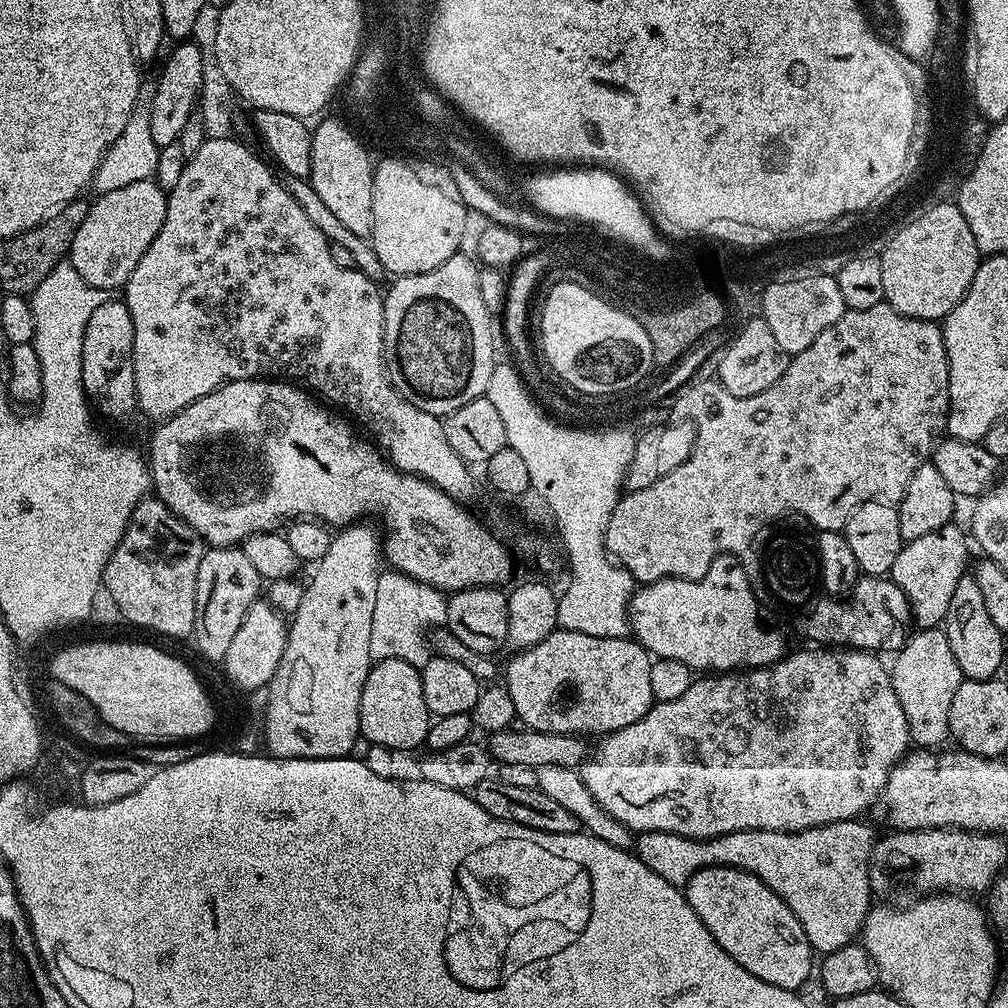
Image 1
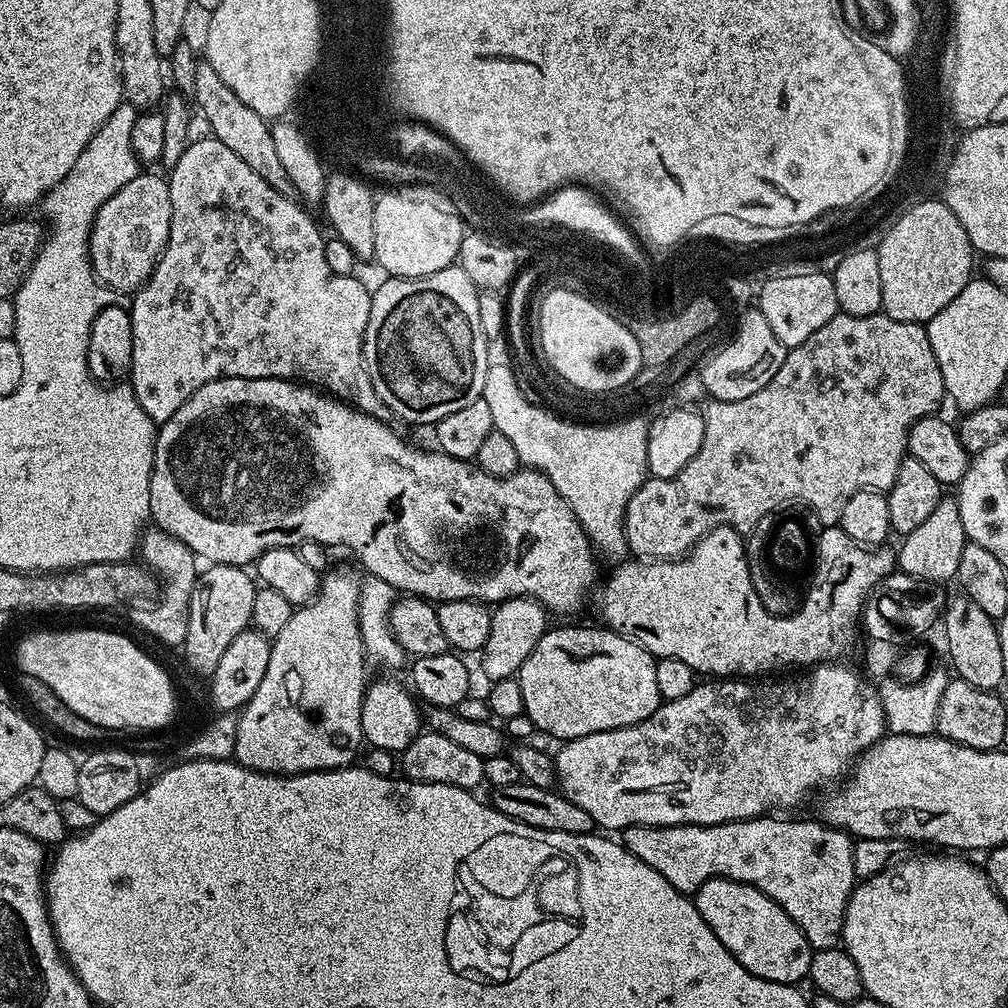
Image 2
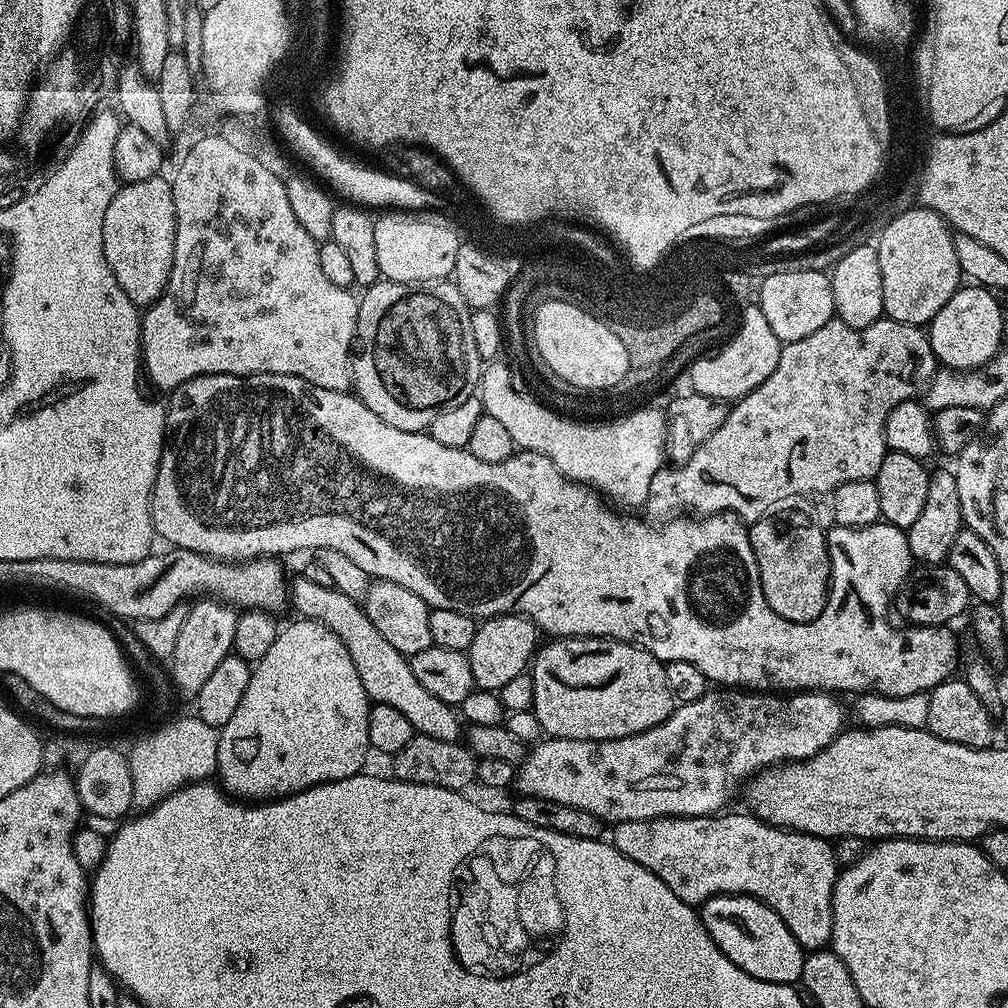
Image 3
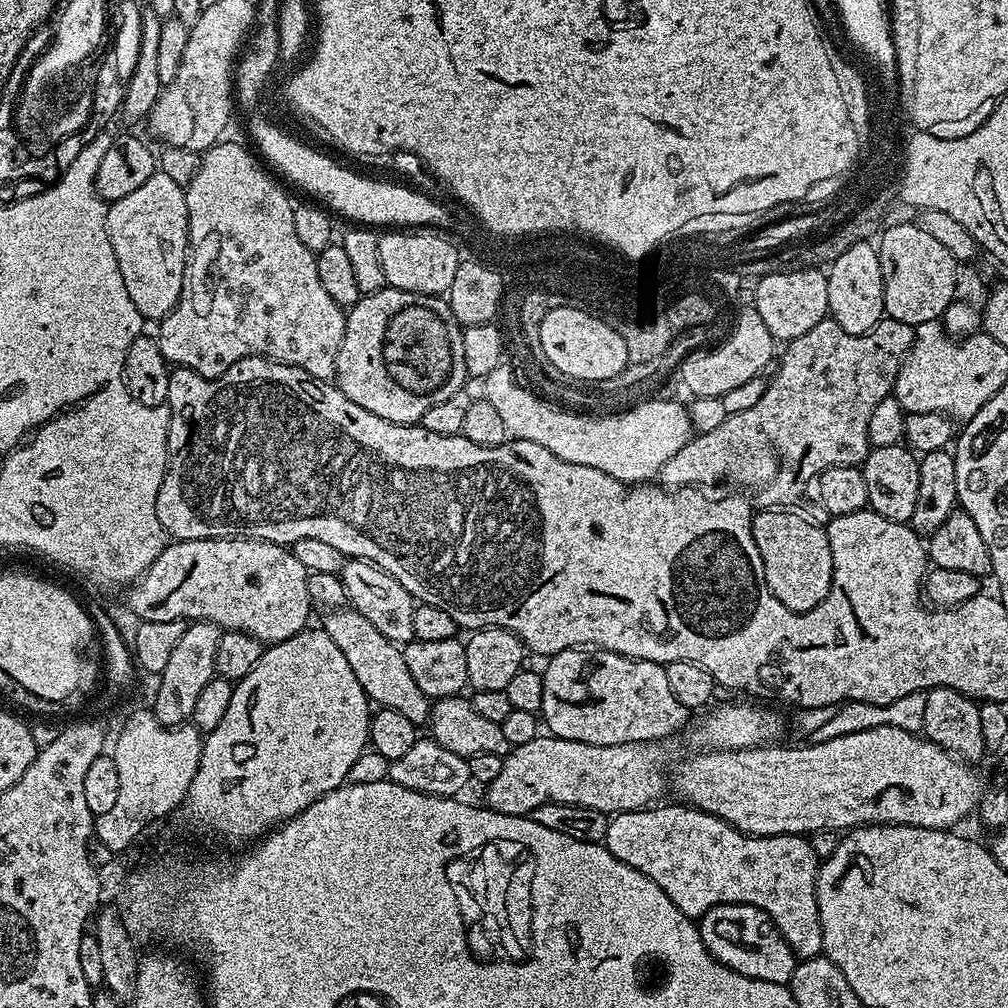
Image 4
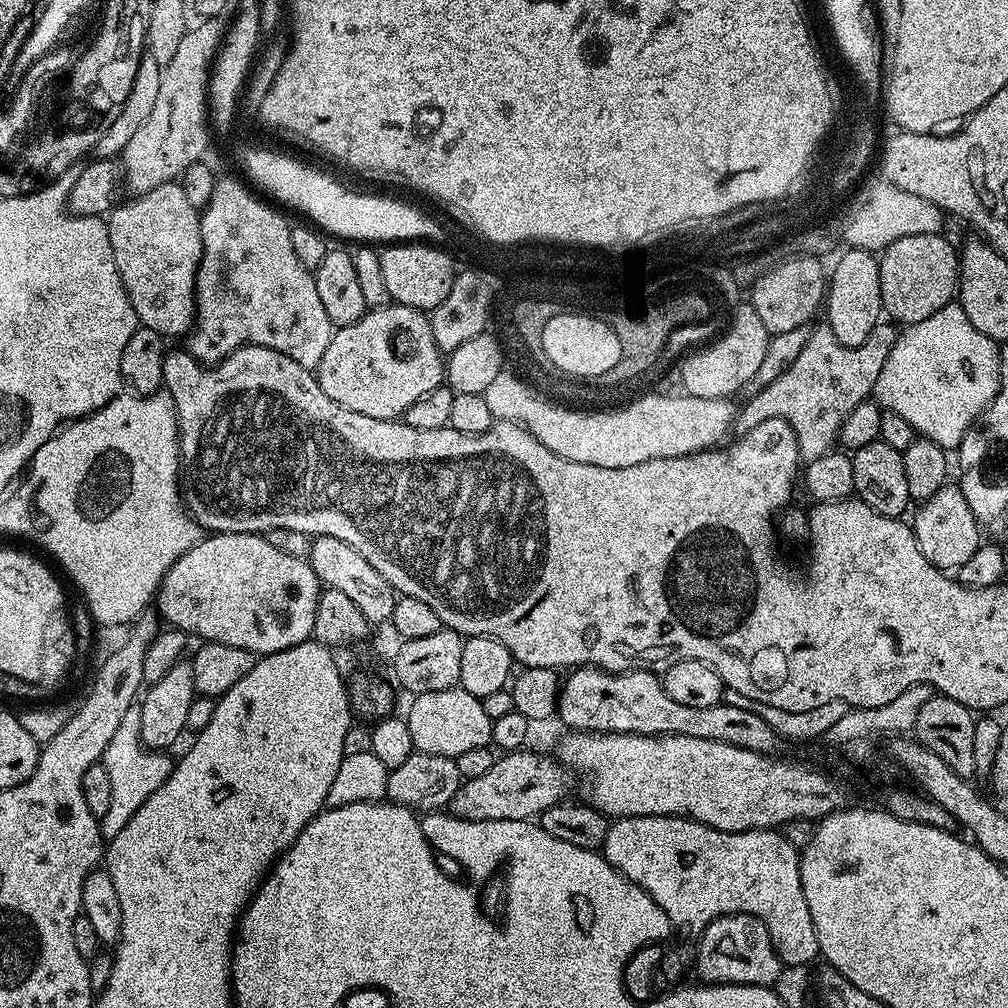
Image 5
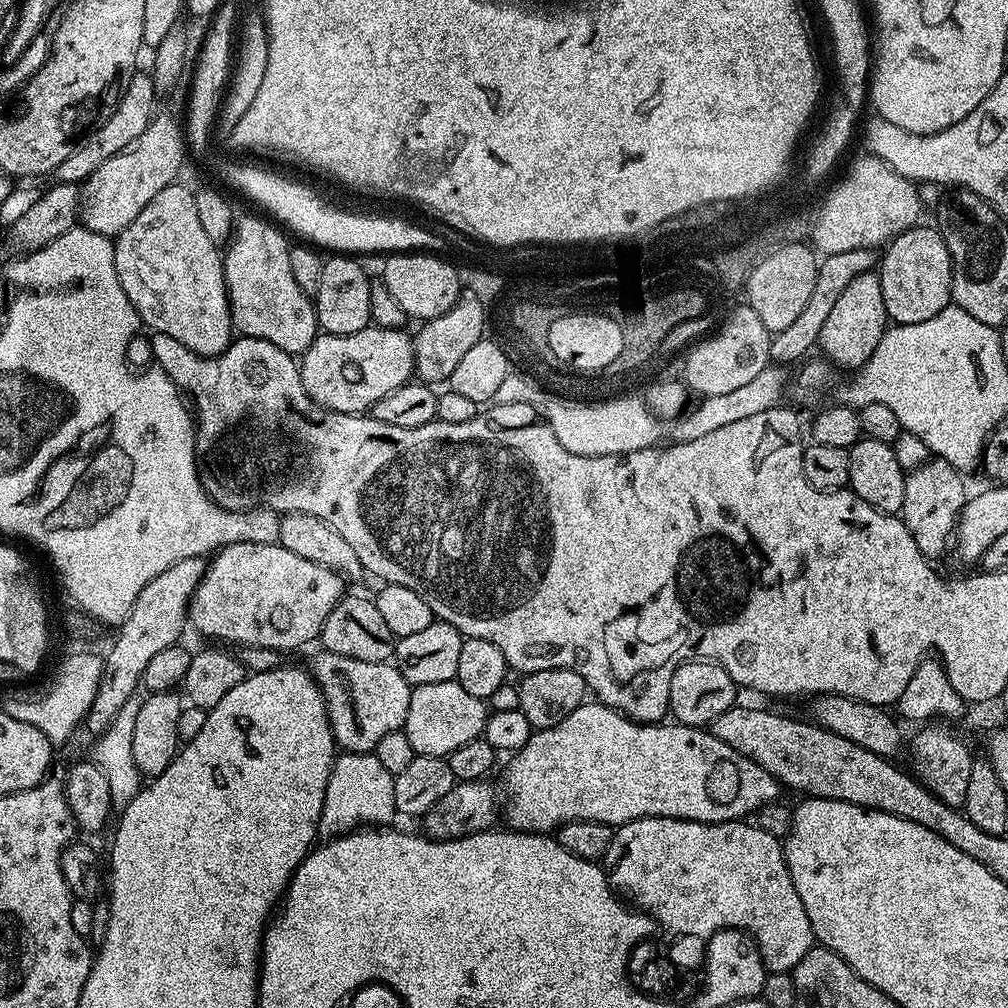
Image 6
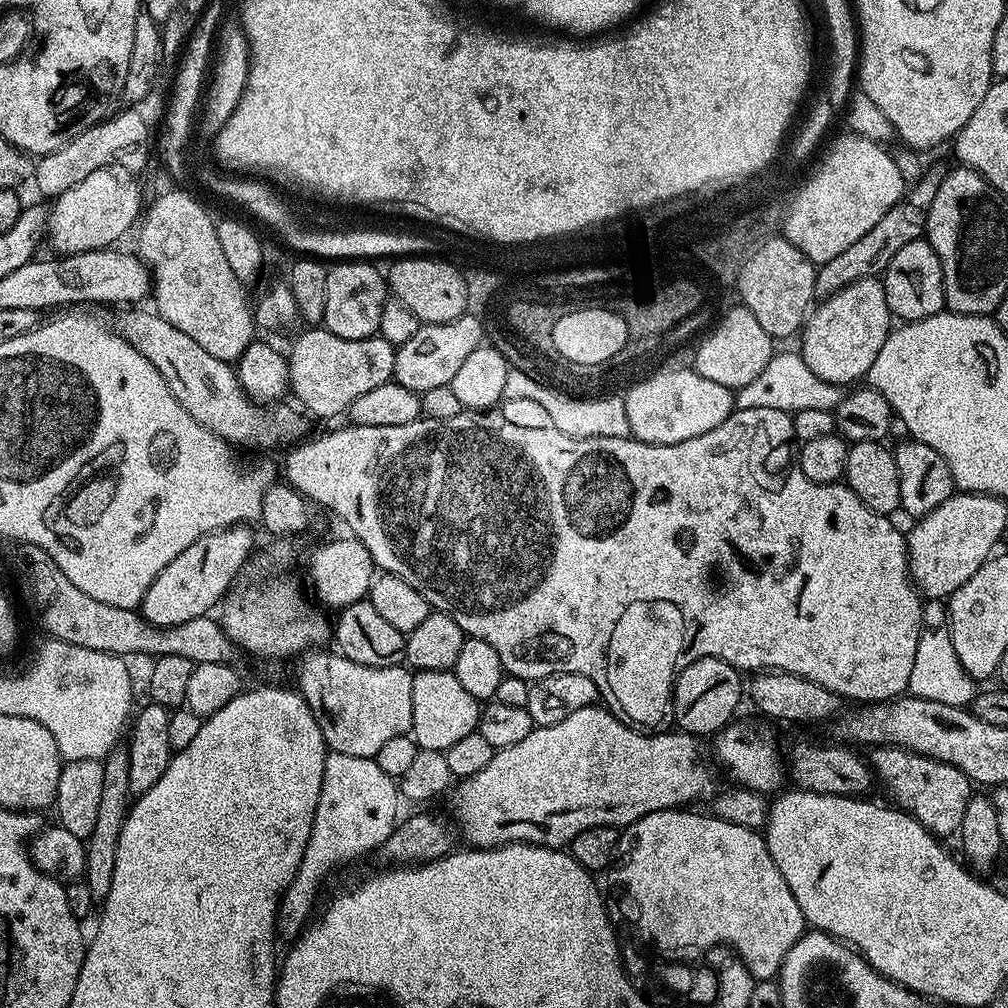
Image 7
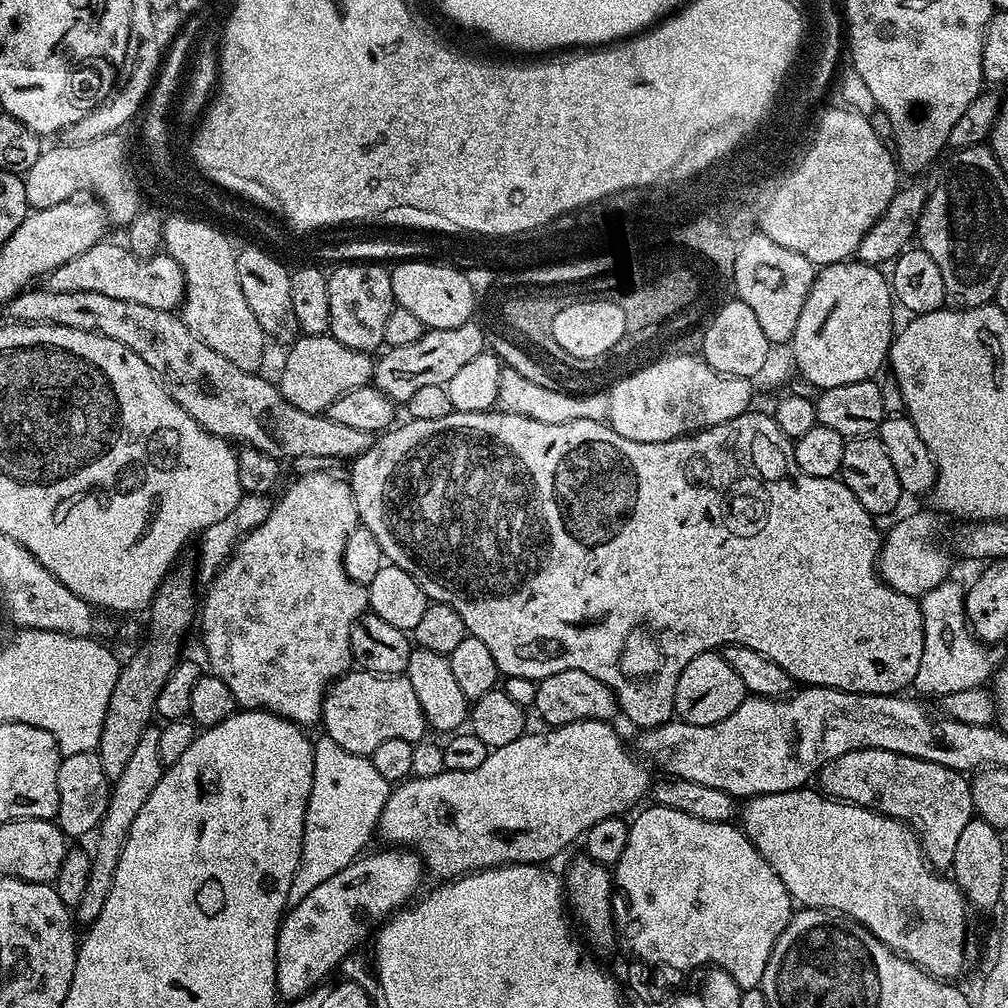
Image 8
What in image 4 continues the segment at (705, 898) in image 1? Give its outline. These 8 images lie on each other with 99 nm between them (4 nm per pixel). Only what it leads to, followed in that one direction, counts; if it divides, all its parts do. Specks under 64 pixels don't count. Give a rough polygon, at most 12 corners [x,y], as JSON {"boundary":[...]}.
{"boundary":[[719,904],[699,917],[718,962],[787,984],[798,957],[762,910]]}

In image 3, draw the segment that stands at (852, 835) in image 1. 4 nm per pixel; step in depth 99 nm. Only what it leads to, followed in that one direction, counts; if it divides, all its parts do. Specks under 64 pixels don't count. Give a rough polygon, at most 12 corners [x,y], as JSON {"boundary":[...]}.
{"boundary":[[755,814],[621,820],[683,904],[760,900],[832,942],[833,841]]}

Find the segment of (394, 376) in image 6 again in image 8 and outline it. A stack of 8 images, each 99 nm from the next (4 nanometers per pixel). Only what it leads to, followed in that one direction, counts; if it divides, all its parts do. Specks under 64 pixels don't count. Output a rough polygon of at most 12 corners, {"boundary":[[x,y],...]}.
{"boundary":[[330,334],[301,335],[287,350],[280,393],[323,413],[369,383],[369,353]]}

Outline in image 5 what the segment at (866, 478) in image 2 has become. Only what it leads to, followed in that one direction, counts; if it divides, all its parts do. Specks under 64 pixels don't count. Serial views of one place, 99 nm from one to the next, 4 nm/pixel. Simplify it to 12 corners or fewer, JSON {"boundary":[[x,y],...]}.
{"boundary":[[812,328],[782,378],[738,412],[747,430],[782,418],[801,461],[837,447],[875,393],[898,328],[862,346]]}

